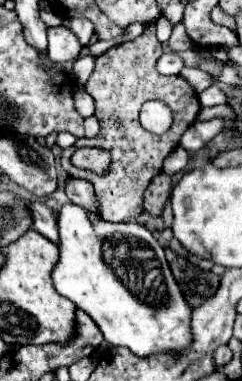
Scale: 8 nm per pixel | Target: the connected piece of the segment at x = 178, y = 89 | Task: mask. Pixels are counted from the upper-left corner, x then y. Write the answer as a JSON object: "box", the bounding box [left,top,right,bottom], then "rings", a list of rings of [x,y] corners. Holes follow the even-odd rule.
{"box":[62,22,200,222],"rings":[[[152,22],[152,24],[146,24],[146,30],[138,38],[124,42],[120,46],[114,46],[104,54],[96,56],[94,72],[84,84],[84,90],[94,98],[94,104],[96,104],[94,116],[100,122],[100,132],[96,138],[76,140],[74,146],[62,152],[62,168],[72,176],[80,176],[92,182],[100,216],[110,222],[128,222],[126,218],[136,218],[138,214],[144,212],[144,206],[142,206],[144,190],[148,188],[154,174],[162,170],[162,162],[178,146],[180,136],[190,128],[190,124],[196,120],[200,112],[198,96],[184,76],[180,74],[162,76],[156,72],[154,62],[158,60],[158,56],[162,56],[162,52],[164,52],[162,44],[156,38],[156,24]],[[146,100],[162,100],[172,108],[174,124],[170,132],[158,136],[142,128],[138,120],[138,112]],[[82,146],[106,148],[112,154],[112,162],[104,174],[78,170],[78,166],[72,164],[72,154]]]}

